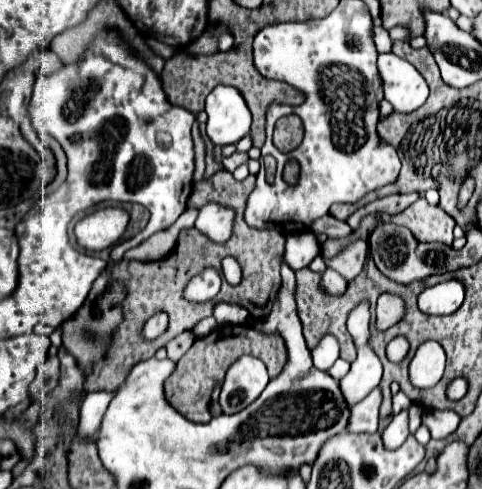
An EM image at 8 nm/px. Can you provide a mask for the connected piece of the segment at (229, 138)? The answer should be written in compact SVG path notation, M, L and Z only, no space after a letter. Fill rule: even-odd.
M218 85L206 97L206 115L206 135L214 145L224 147L238 143L250 131L250 109L234 87Z

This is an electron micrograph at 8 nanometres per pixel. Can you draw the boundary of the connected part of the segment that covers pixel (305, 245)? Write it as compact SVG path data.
M294 233L286 237L286 253L284 261L292 271L298 271L302 267L308 267L310 261L320 253L318 241L314 239L312 233Z

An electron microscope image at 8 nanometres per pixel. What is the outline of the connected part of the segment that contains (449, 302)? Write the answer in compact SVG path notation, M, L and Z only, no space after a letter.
M444 281L424 289L418 297L418 307L426 315L450 315L462 305L464 293L466 291L460 281Z

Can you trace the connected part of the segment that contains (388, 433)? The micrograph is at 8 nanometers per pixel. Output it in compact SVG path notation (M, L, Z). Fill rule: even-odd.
M408 411L394 415L388 427L380 435L382 435L382 443L386 449L398 449L410 435L408 433Z

